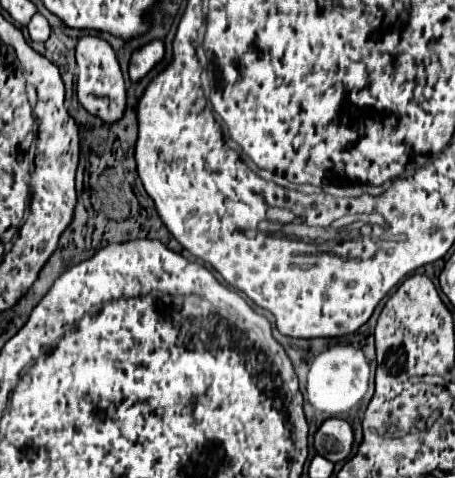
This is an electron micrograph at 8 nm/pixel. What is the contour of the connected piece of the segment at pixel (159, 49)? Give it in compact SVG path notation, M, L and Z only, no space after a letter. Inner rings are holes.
M161 40L149 42L141 50L133 52L131 64L129 64L129 76L131 76L131 80L139 82L141 78L145 78L153 70L153 66L163 60L163 56L165 56L165 44Z

